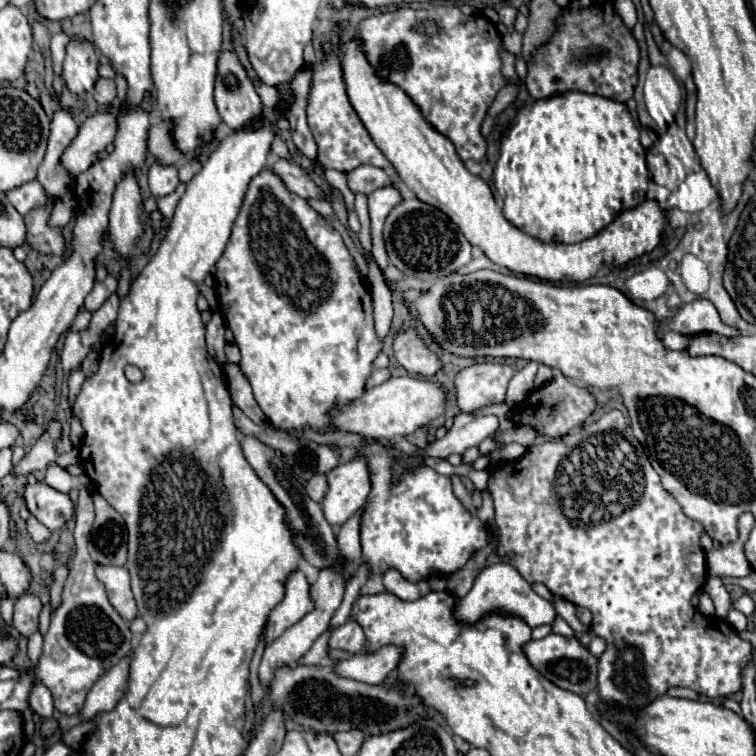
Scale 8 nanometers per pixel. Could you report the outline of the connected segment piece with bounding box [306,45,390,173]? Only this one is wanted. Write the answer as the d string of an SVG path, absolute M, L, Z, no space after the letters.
M330 45L324 47L330 53L328 61L322 61L320 69L314 69L314 89L310 91L308 97L308 127L318 143L318 161L322 163L324 169L336 169L342 173L352 171L358 165L374 165L374 167L388 167L390 163L386 161L386 157L382 155L382 151L374 145L374 141L370 139L368 131L364 129L362 121L358 119L356 111L352 109L346 89L344 89L344 81L342 81L342 69L340 69L340 59L336 49L332 49Z

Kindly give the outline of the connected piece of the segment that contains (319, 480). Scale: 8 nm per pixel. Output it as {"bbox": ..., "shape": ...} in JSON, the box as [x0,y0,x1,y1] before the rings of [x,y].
{"bbox":[306,475,328,503],"shape":[[[316,475],[316,477],[312,477],[312,479],[306,483],[306,491],[308,491],[308,497],[310,497],[310,499],[314,499],[316,503],[322,503],[324,493],[328,491],[326,475]]]}

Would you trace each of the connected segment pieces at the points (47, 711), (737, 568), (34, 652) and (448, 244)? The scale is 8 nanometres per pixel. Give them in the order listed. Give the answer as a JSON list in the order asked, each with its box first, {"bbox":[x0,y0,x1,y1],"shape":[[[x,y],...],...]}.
[{"bbox":[30,681,54,717],"shape":[[[40,681],[32,683],[32,691],[30,691],[30,707],[34,713],[38,713],[40,717],[52,717],[54,711],[54,703],[52,703],[52,695],[48,691],[48,687]]]},{"bbox":[706,543,752,577],"shape":[[[730,543],[720,549],[712,549],[706,553],[708,575],[714,577],[746,577],[752,567],[744,557],[742,543]]]},{"bbox":[28,631,42,669],"shape":[[[36,631],[32,633],[32,637],[28,637],[28,659],[32,663],[32,669],[38,665],[38,659],[40,659],[40,653],[42,653],[42,633]]]},{"bbox":[384,191,472,281],"shape":[[[410,191],[404,193],[404,203],[396,205],[390,211],[384,225],[384,241],[390,263],[396,265],[404,275],[418,277],[422,281],[434,281],[436,277],[450,275],[464,267],[472,259],[472,245],[452,223],[452,219],[440,209],[416,199]]]}]

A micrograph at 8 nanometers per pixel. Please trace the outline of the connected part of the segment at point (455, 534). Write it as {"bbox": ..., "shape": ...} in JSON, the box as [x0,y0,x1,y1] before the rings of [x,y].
{"bbox":[358,443,490,581],"shape":[[[370,443],[362,447],[358,455],[364,455],[368,459],[372,475],[372,493],[368,495],[368,507],[364,509],[360,525],[362,559],[372,565],[372,573],[384,573],[388,567],[394,567],[408,581],[418,581],[430,575],[448,575],[460,569],[476,549],[484,547],[490,541],[490,531],[486,523],[482,523],[476,515],[466,511],[464,505],[454,497],[450,477],[438,475],[428,465],[420,465],[418,469],[406,473],[398,485],[392,485],[392,459],[386,455],[386,445]]]}

